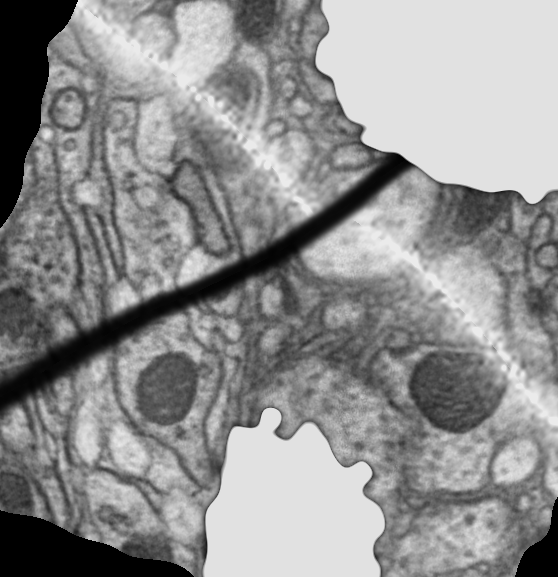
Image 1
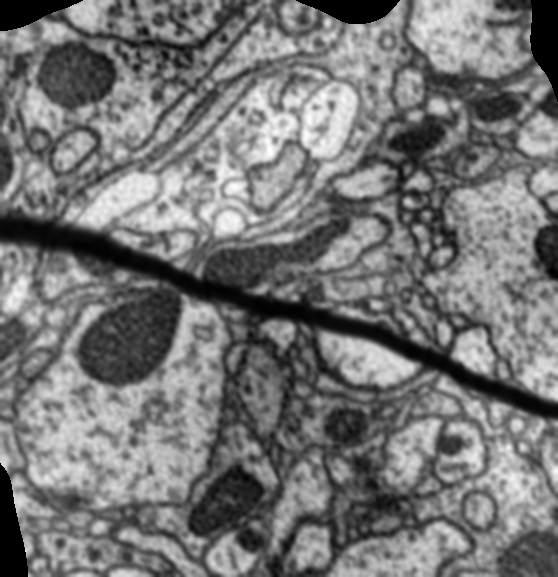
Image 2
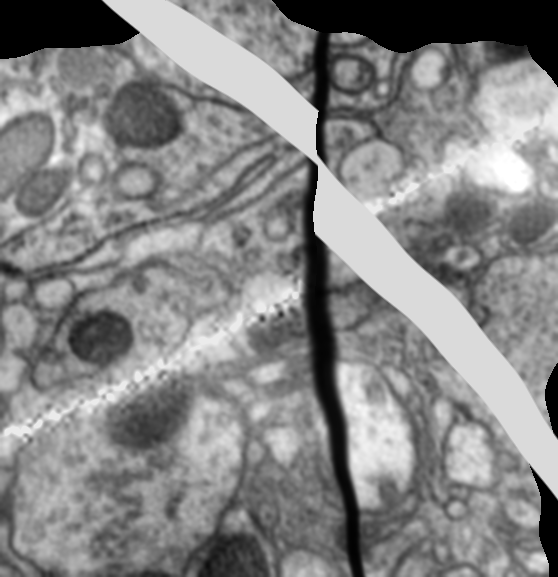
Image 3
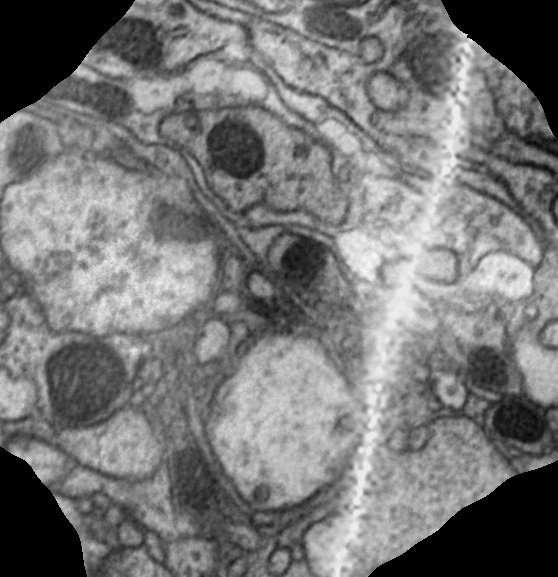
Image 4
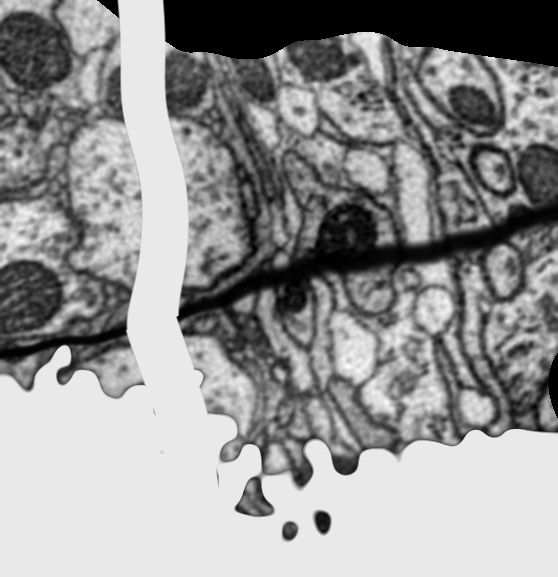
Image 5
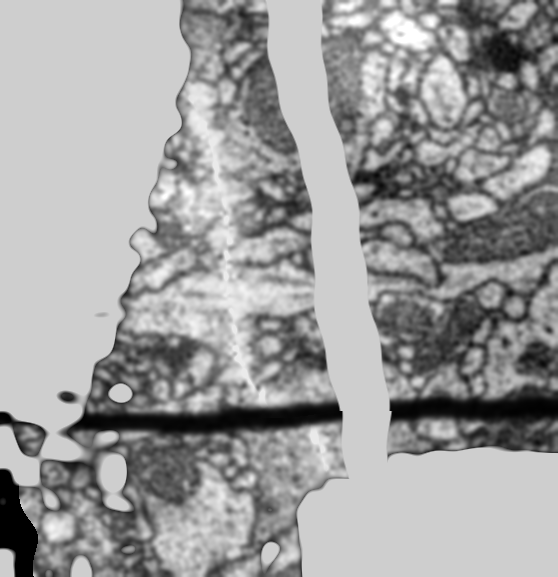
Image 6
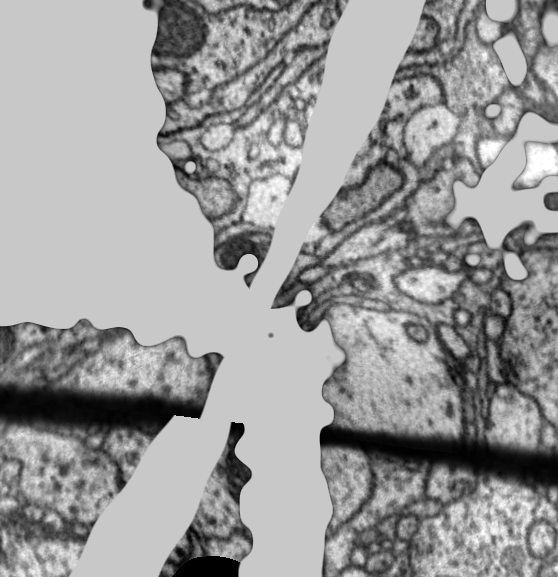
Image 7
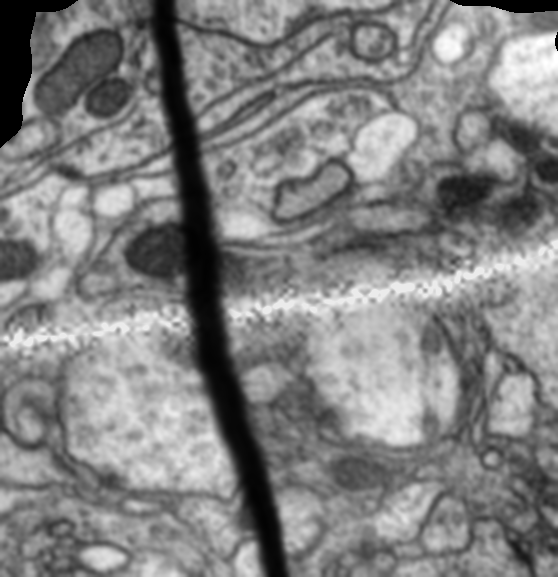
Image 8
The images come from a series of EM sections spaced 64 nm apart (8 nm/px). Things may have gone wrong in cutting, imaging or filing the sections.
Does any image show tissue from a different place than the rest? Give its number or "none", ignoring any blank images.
6

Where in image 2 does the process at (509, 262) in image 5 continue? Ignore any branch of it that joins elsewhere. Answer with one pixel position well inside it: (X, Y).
(72, 149)

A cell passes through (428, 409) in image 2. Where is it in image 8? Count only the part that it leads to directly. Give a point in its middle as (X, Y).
(432, 471)

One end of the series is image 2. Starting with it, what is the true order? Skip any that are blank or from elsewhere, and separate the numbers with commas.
2, 8, 3, 4, 7, 1, 5

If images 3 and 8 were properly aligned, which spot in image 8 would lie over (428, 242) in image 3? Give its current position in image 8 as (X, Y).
(419, 228)

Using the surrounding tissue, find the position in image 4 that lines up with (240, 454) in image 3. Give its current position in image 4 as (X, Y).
(183, 314)

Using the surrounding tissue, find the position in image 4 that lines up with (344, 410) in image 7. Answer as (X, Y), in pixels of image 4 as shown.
(237, 401)

